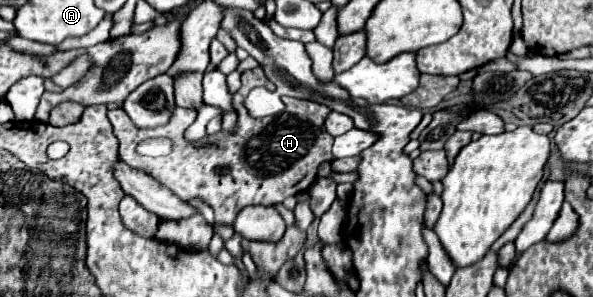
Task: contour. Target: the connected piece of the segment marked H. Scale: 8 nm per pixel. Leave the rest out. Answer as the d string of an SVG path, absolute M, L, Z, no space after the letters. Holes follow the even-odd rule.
M254 68L254 70L246 70L242 74L242 86L240 90L234 94L234 106L238 110L238 128L234 134L228 132L218 132L214 136L206 136L194 144L190 144L184 138L184 130L196 120L196 112L194 110L186 110L186 108L176 108L170 122L166 126L154 128L154 130L138 130L128 114L120 108L116 110L108 110L108 120L114 128L114 136L120 142L120 158L136 168L142 170L146 174L150 174L156 182L160 182L162 186L170 188L178 198L182 200L190 200L190 198L202 198L204 202L208 202L214 212L216 212L216 220L222 224L232 224L234 216L238 214L238 210L242 210L244 206L250 204L278 204L284 202L288 196L294 196L298 192L304 192L310 188L310 184L316 178L316 170L322 162L334 162L332 156L332 136L326 134L324 130L324 120L330 114L330 108L312 100L304 100L304 98L290 98L284 96L286 108L282 114L278 116L266 116L266 118L252 118L248 114L248 110L244 108L244 98L248 96L248 92L256 86L268 86L270 90L276 90L276 86L266 78L262 68ZM154 136L166 136L172 140L172 152L168 156L158 156L158 158L148 158L148 156L140 156L136 154L136 144L144 138L154 138Z

